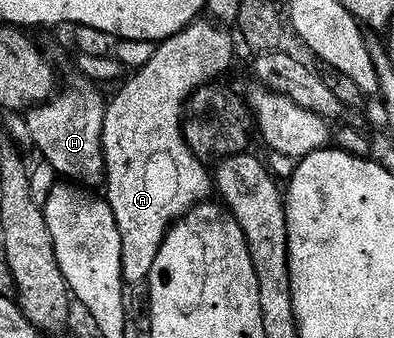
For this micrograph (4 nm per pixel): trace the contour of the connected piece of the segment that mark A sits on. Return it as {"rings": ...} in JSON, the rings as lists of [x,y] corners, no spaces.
{"rings":[[[198,20],[183,32],[168,38],[156,47],[154,56],[114,98],[108,99],[101,133],[101,147],[105,153],[105,181],[107,201],[115,216],[119,239],[119,269],[126,283],[144,283],[151,268],[155,268],[155,256],[175,223],[195,206],[201,205],[214,193],[215,182],[207,171],[206,163],[200,162],[185,142],[185,103],[200,86],[217,80],[229,70],[233,62],[233,38],[216,21]]]}

